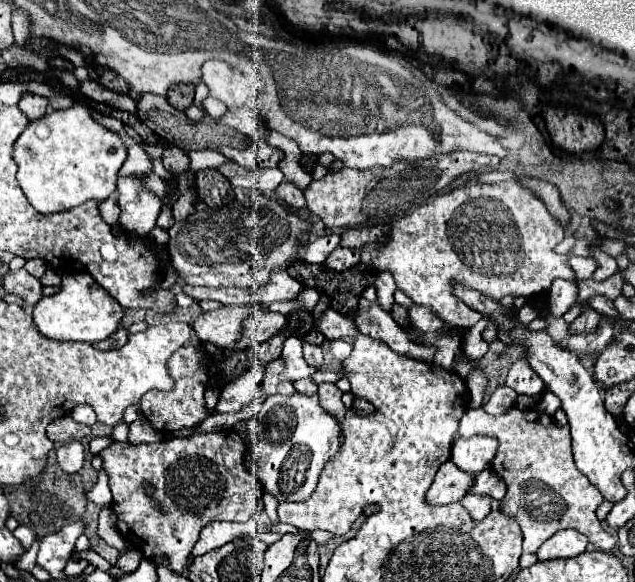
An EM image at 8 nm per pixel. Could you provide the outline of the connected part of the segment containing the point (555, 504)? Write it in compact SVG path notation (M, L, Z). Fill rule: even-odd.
M510 407L506 413L492 416L482 408L467 408L460 419L459 435L466 439L472 435L486 435L498 441L492 469L506 483L500 511L520 525L524 533L524 553L536 553L536 549L560 529L576 529L604 551L616 547L616 541L602 529L602 523L594 513L604 497L586 475L578 471L572 459L568 425L558 427L548 413L538 409L522 411Z

